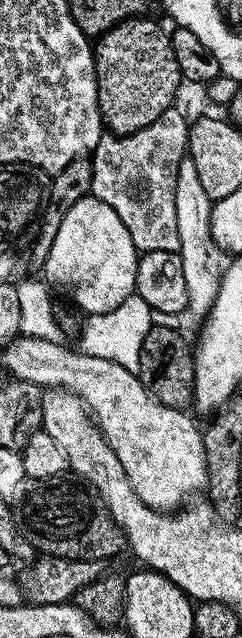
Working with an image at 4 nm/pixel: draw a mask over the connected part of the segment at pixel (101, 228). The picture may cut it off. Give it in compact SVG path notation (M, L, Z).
M91 194L80 198L80 202L76 202L76 206L64 214L64 222L60 222L56 242L52 242L52 250L46 259L44 280L51 289L59 288L64 295L71 296L75 309L83 308L84 313L89 315L104 315L116 310L126 298L135 293L139 255L138 247L132 242L132 234L128 234L128 226L120 222L120 214L116 214L108 202L100 202Z

